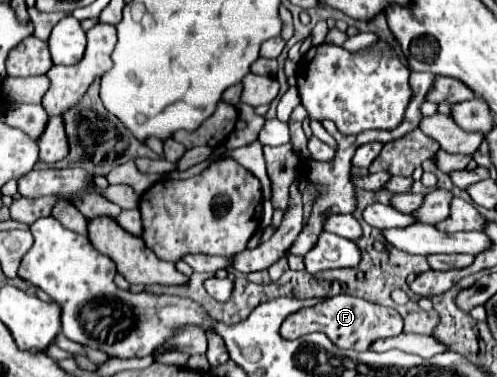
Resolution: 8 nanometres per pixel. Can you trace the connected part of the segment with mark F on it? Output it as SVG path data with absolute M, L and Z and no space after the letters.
M336 295L330 297L326 303L310 307L310 309L300 309L298 313L292 313L280 329L280 335L284 339L298 339L306 333L314 333L314 331L322 331L330 337L330 341L334 345L338 345L340 349L354 349L354 351L366 351L368 345L372 345L372 341L380 339L380 337L392 337L396 333L402 331L402 319L400 313L396 313L394 309L388 307L372 307L372 303L358 299L358 297L350 297L350 295Z

